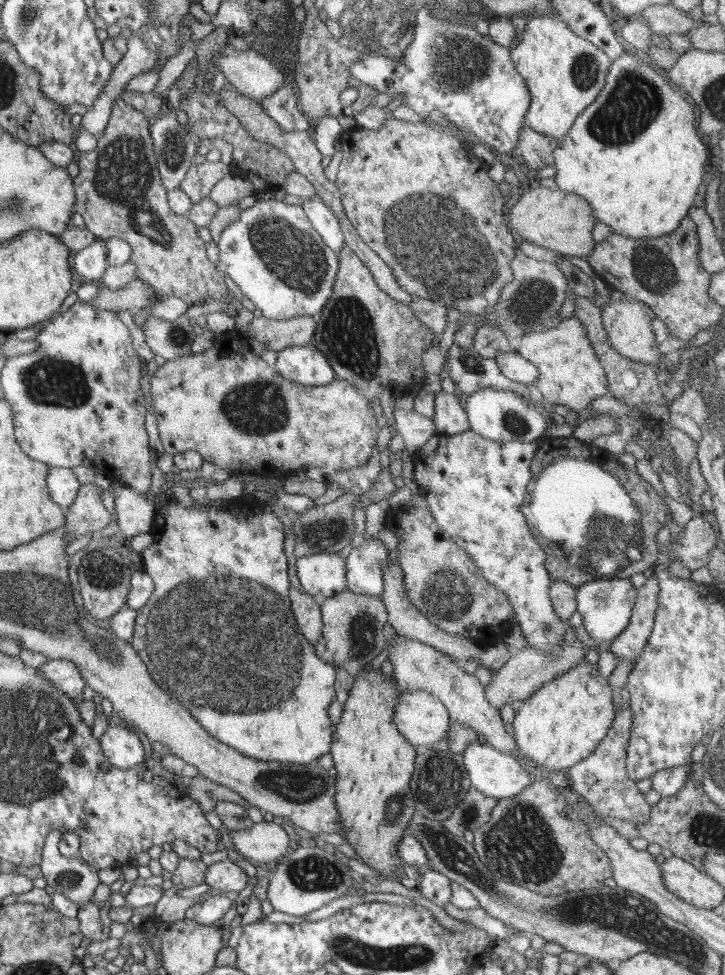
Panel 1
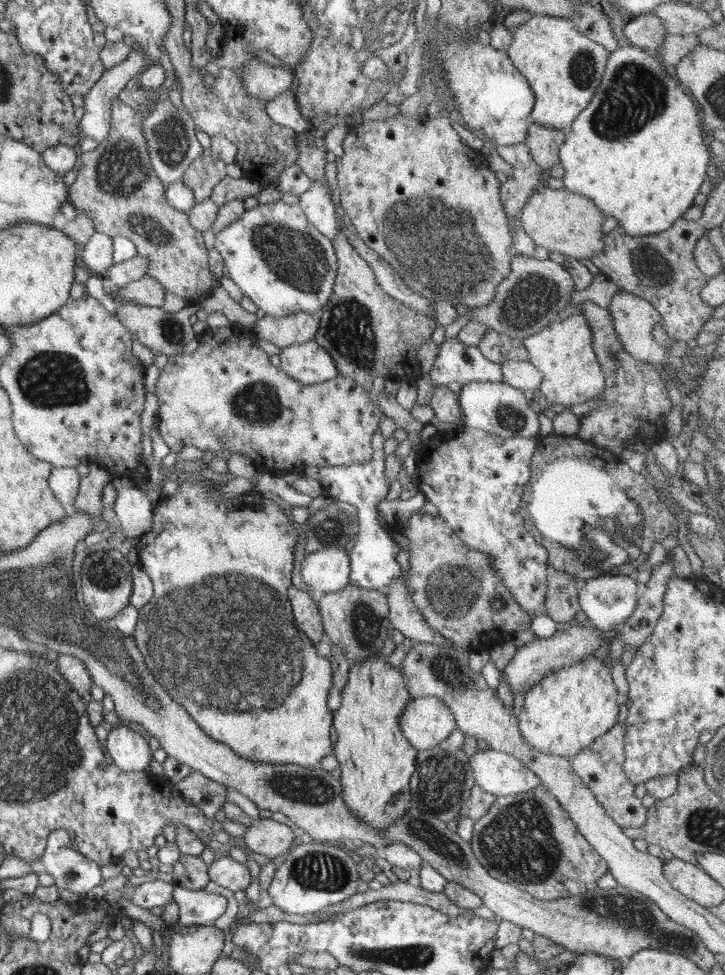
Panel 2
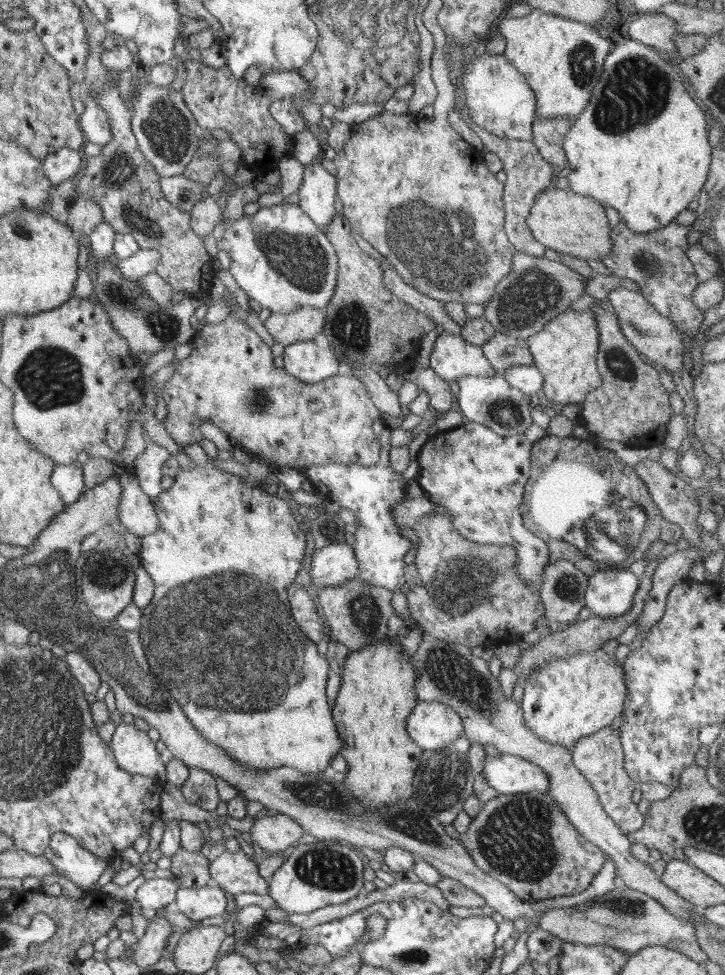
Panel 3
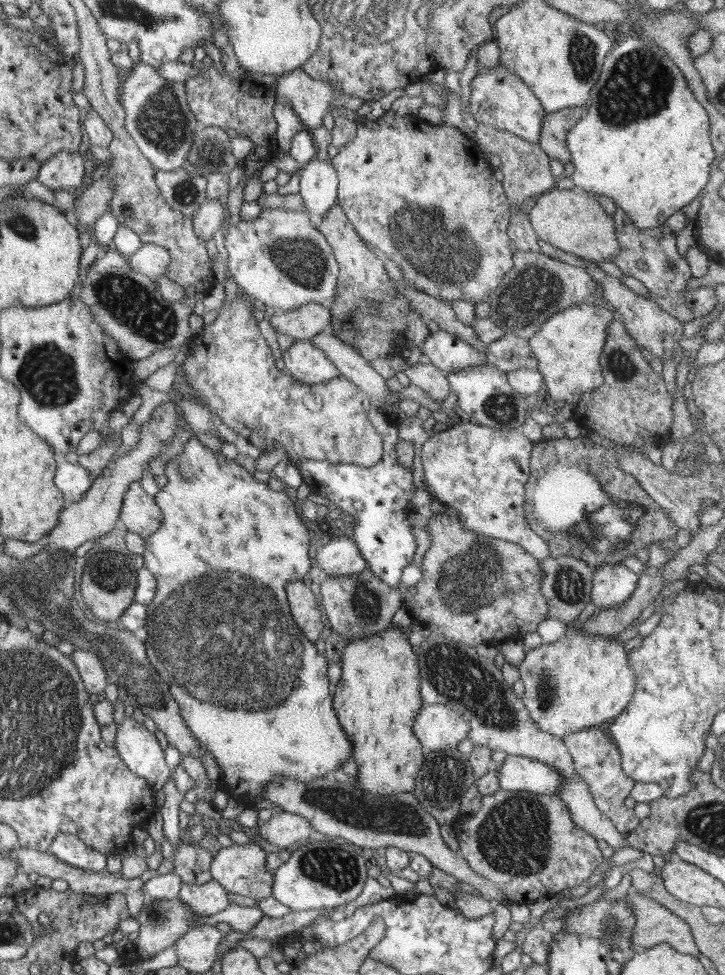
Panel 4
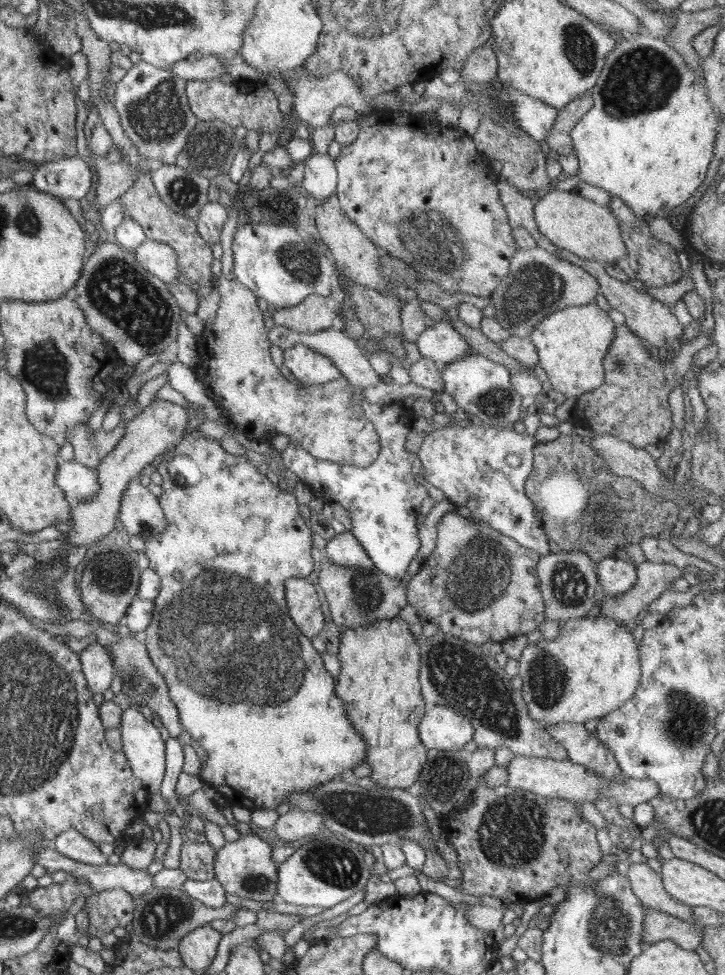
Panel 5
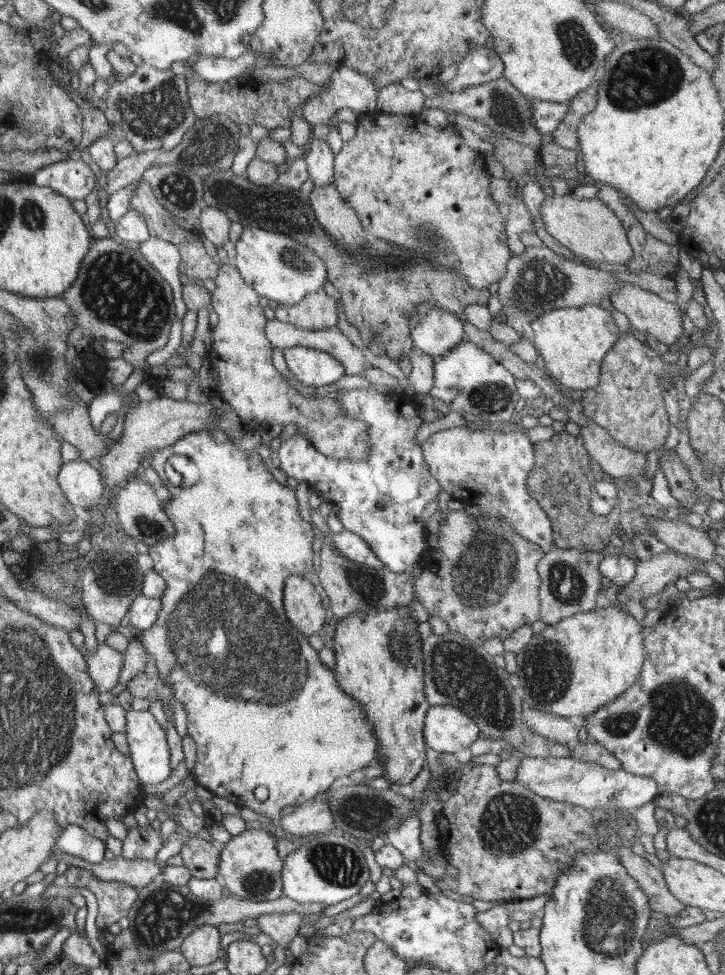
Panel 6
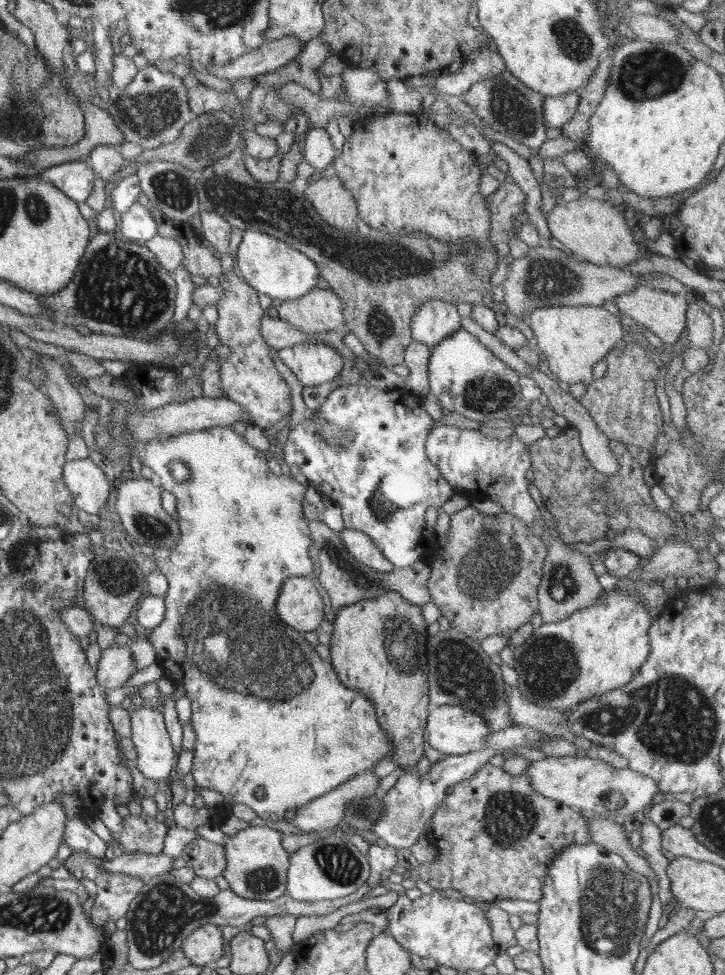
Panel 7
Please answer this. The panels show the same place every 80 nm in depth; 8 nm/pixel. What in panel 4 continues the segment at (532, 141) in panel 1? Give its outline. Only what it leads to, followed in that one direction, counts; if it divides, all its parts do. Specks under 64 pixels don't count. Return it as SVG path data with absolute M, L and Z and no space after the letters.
M587 106L570 107L544 116L538 143L550 158L563 164L571 160L566 136L583 116L586 108Z

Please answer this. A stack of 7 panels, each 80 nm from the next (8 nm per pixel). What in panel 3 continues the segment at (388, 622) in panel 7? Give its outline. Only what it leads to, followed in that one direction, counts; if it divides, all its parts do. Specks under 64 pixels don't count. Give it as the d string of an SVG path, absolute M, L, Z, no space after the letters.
M400 637L391 640L386 638L350 652L344 662L342 685L331 708L331 715L343 742L339 754L348 763L345 785L370 812L378 812L384 805L412 798L413 778L424 751L410 738L407 731L406 719L420 700L414 688L416 670L412 668L408 655L402 651L400 640Z

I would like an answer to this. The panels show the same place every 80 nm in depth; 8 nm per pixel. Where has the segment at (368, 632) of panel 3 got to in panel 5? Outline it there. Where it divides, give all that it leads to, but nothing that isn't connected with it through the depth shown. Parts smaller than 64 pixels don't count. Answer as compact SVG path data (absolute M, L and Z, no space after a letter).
M323 558L320 570L320 587L324 591L332 621L341 628L372 624L376 620L390 620L408 604L407 588L402 580L390 580L384 574L356 567L342 568Z

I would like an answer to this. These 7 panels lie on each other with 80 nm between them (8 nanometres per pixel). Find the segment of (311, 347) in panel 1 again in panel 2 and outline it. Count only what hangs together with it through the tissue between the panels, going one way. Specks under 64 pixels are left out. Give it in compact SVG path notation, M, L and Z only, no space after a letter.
M315 340L288 345L279 356L281 370L302 384L323 383L340 374L328 351Z

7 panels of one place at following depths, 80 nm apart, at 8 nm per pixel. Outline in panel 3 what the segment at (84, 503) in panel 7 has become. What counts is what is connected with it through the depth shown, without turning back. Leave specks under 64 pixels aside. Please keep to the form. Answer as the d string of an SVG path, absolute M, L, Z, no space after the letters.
M75 464L56 465L55 474L51 476L51 483L59 489L62 499L69 505L78 502L86 491L83 469L77 468Z

